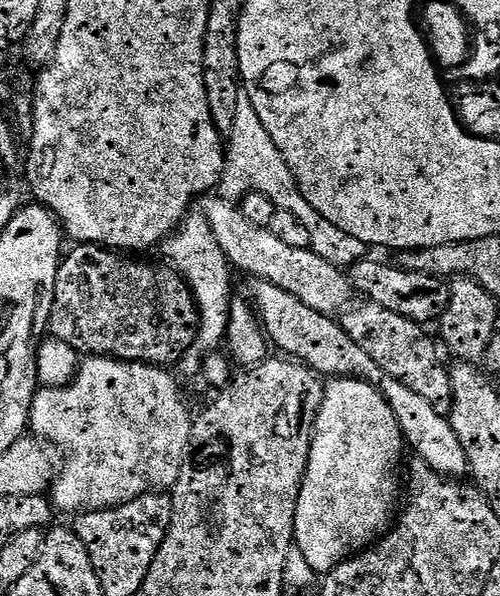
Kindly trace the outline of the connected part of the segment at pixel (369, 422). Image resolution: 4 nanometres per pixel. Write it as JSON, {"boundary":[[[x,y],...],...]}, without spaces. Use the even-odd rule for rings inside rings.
{"boundary":[[[334,378],[327,384],[330,385],[327,388],[325,385],[320,392],[322,405],[318,408],[318,417],[312,420],[310,451],[298,490],[298,505],[294,508],[292,533],[296,551],[305,558],[315,574],[331,572],[337,564],[365,549],[383,535],[396,512],[394,499],[400,496],[400,480],[398,484],[394,467],[404,449],[396,414],[392,414],[388,402],[374,385],[357,378]]]}

